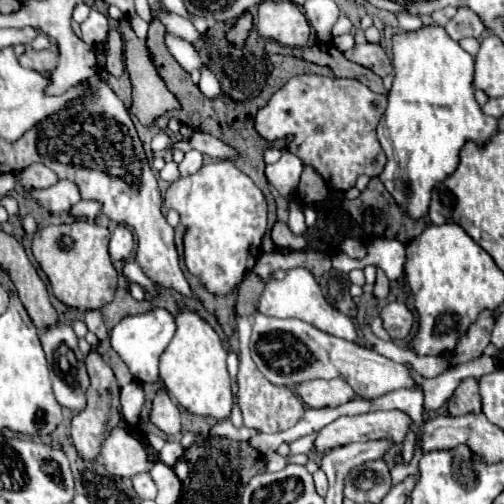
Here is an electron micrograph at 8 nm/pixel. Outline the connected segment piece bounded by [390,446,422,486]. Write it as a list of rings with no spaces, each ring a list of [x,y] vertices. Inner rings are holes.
[[[416,446],[416,456],[414,456],[414,460],[406,466],[406,464],[396,464],[396,466],[392,466],[392,470],[390,470],[390,476],[392,476],[392,486],[396,486],[396,484],[400,484],[406,476],[410,476],[410,474],[416,474],[416,462],[418,462],[418,458],[422,456],[422,450]]]

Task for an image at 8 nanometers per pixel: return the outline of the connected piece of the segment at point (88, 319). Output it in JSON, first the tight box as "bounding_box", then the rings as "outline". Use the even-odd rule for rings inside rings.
{"bounding_box":[84,310,108,338],"outline":[[[88,310],[86,316],[84,316],[84,322],[86,322],[88,330],[94,332],[98,338],[108,336],[108,330],[106,330],[106,326],[104,326],[104,320],[102,320],[100,310]]]}

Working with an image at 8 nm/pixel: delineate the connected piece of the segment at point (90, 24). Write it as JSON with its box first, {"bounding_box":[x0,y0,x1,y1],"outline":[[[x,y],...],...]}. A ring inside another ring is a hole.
{"bounding_box":[80,8,108,44],"outline":[[[92,8],[88,20],[82,22],[80,26],[82,26],[82,40],[86,44],[100,44],[108,36],[108,20],[96,8]]]}

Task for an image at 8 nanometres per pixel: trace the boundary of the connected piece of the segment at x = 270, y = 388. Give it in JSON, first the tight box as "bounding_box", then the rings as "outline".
{"bounding_box":[236,316,304,432],"outline":[[[236,316],[236,324],[238,324],[238,336],[240,336],[240,372],[238,372],[238,402],[242,408],[242,416],[244,416],[244,424],[250,428],[256,428],[260,432],[280,432],[286,430],[290,426],[294,426],[302,414],[304,414],[304,404],[300,402],[300,398],[296,398],[296,394],[286,388],[286,386],[276,386],[270,384],[260,370],[256,368],[256,364],[250,358],[248,352],[248,340],[250,340],[250,332],[252,332],[252,320],[246,316]]]}

